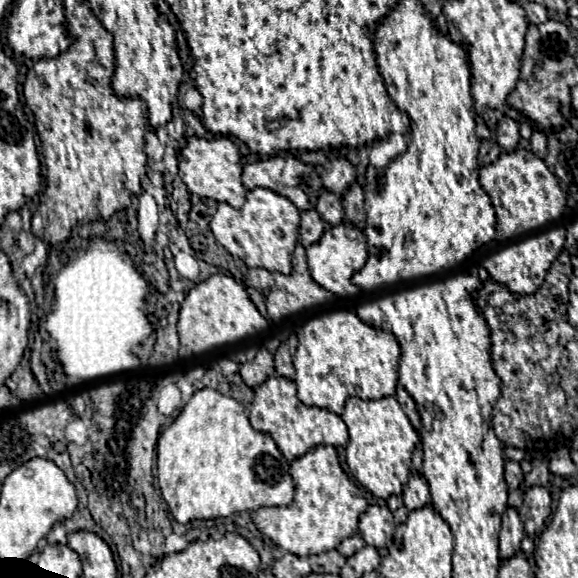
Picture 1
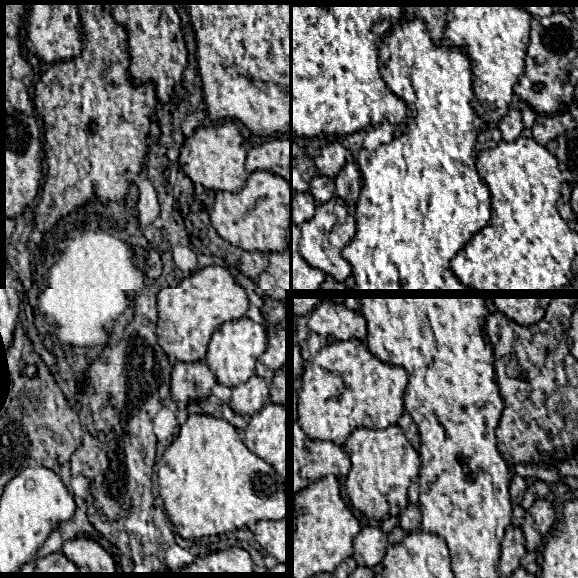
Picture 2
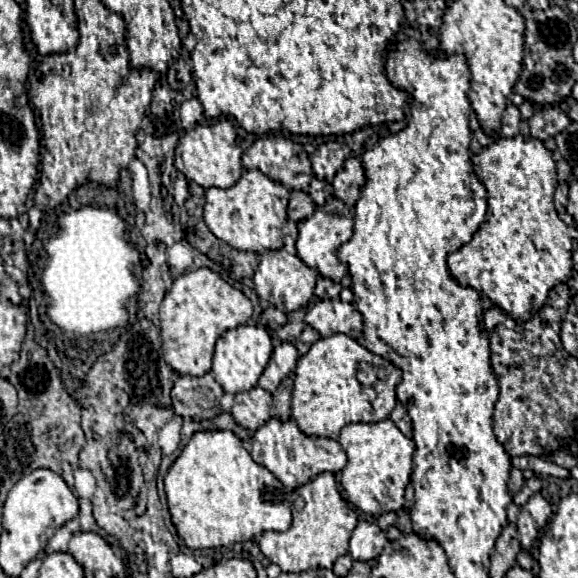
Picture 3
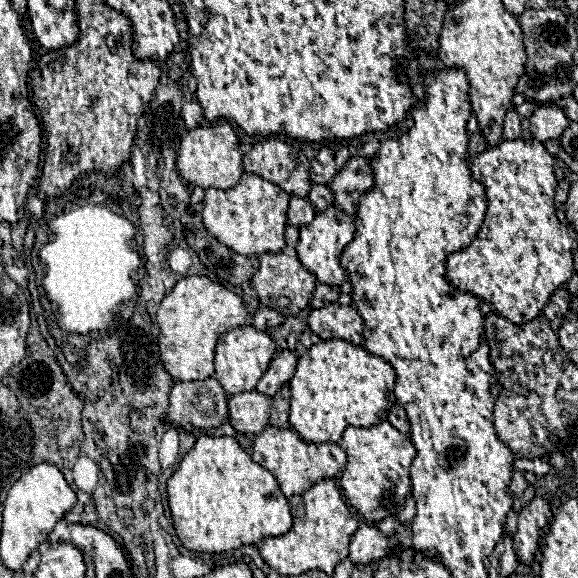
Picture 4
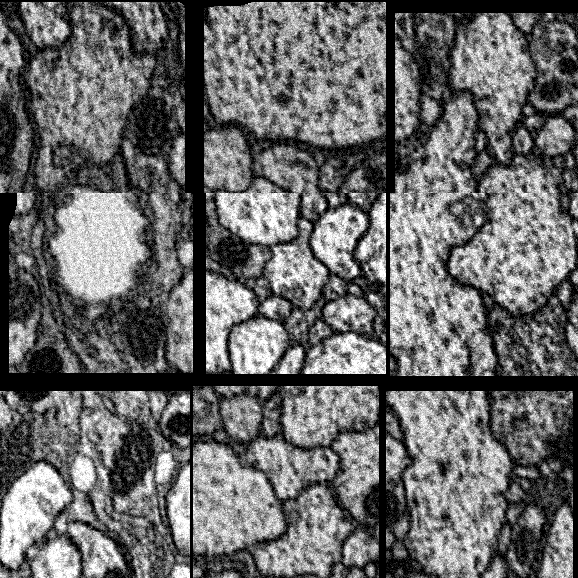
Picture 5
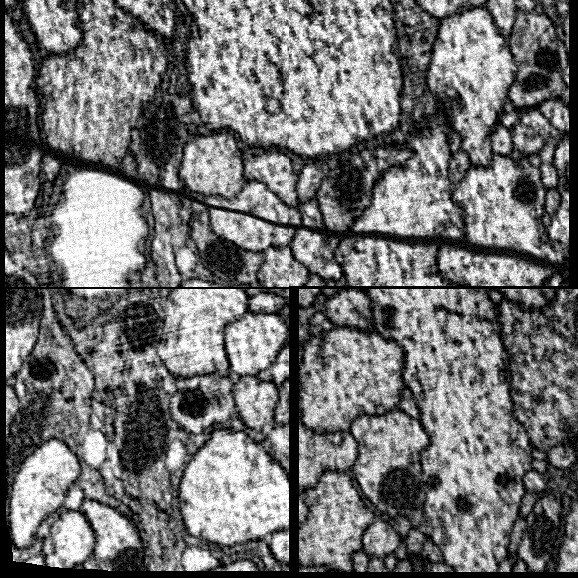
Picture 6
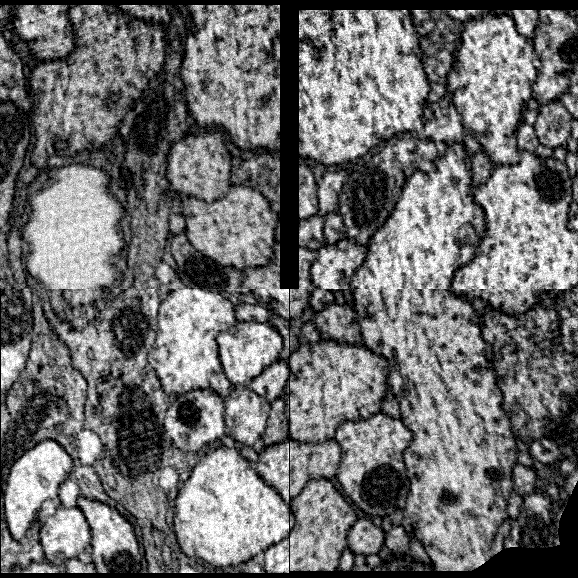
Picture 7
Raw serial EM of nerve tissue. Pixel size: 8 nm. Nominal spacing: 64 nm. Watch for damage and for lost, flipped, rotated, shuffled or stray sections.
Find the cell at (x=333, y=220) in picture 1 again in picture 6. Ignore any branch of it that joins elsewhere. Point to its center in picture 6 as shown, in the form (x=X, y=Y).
(x=312, y=218)

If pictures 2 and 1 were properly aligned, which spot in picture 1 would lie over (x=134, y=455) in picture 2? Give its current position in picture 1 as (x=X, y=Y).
(x=136, y=442)

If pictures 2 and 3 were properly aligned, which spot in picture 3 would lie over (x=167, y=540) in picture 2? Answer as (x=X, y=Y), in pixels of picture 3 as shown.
(x=172, y=546)

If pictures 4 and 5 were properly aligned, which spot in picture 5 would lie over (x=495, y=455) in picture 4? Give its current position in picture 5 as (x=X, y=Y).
(x=489, y=460)

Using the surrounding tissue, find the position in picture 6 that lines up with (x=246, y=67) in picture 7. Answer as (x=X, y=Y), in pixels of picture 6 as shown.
(x=250, y=76)

